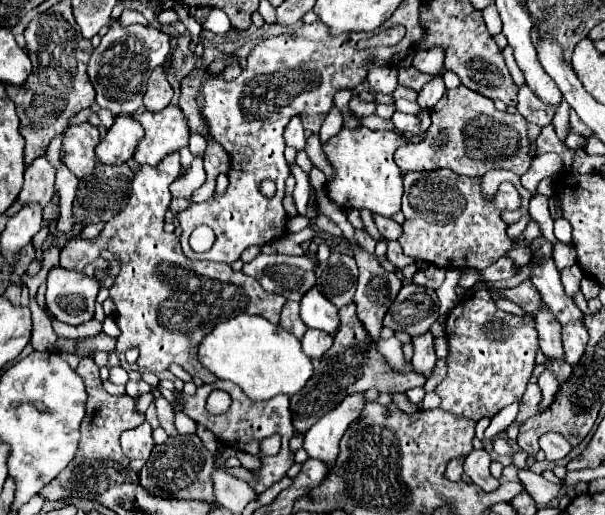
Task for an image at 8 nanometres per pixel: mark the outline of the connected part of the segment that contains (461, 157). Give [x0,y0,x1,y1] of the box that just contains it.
[395,84,533,176]

